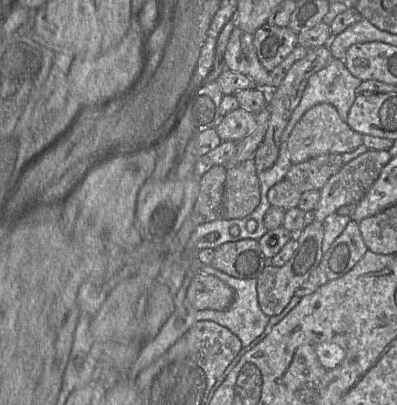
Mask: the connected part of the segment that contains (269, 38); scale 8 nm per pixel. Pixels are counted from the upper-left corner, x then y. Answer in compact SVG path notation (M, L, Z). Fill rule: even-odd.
M267 22L254 32L253 43L259 61L270 72L298 45L298 34Z

